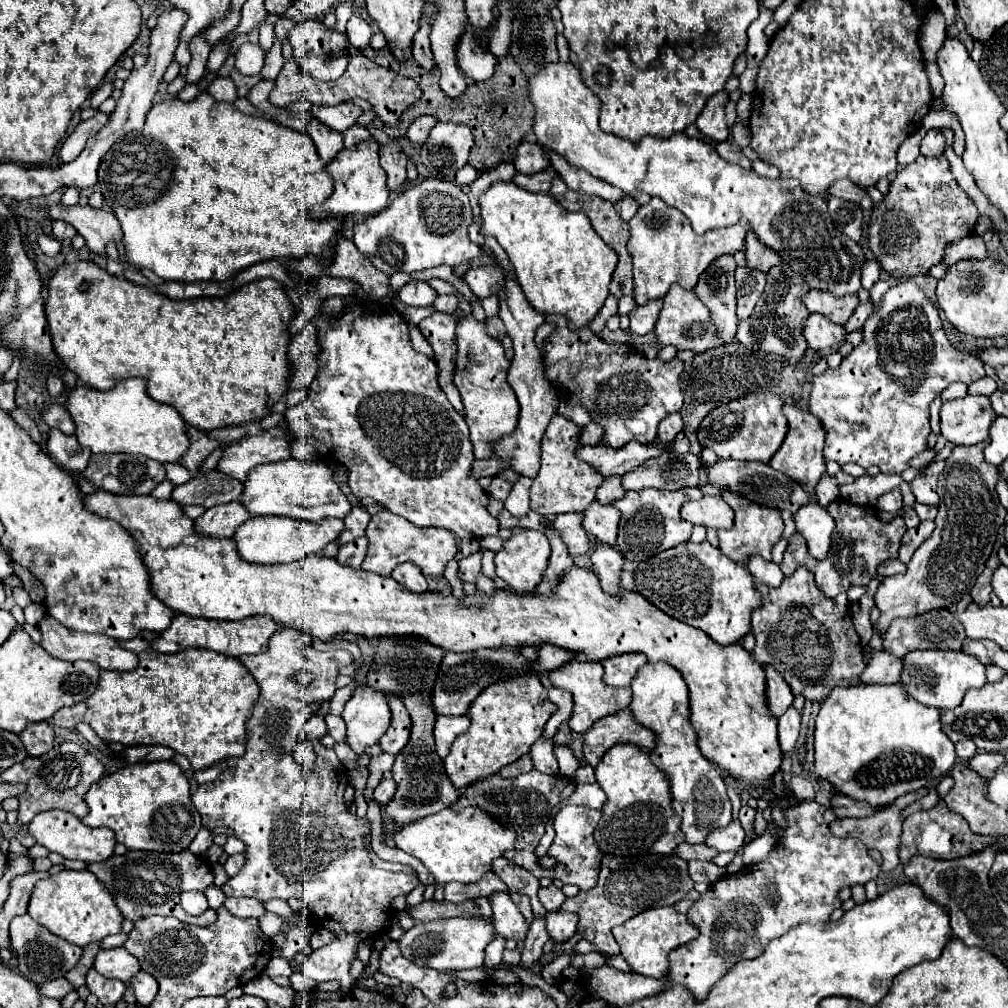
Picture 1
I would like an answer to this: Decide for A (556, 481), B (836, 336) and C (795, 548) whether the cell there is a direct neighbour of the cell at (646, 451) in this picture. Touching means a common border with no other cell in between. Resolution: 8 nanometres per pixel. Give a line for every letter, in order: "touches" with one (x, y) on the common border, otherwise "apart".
A: touches (588, 463)
B: apart
C: apart

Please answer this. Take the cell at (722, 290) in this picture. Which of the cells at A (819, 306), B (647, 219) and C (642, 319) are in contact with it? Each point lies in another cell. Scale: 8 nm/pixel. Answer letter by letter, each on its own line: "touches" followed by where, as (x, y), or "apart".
A: apart
B: touches (707, 266)
C: apart

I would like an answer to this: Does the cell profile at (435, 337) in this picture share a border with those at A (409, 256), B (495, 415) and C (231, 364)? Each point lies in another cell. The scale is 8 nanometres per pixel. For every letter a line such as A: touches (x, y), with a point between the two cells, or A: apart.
A: apart
B: touches (455, 345)
C: apart

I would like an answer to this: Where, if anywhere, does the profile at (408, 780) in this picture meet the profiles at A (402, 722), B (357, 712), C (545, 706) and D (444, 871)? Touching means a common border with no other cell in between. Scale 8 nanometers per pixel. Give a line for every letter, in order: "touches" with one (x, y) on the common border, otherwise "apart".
A: touches (407, 713)
B: touches (375, 689)
C: touches (448, 776)
D: touches (426, 815)

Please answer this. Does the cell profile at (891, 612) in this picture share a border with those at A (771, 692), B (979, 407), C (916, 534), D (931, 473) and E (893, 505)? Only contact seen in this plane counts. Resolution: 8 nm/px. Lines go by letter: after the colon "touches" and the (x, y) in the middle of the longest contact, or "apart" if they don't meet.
A: apart
B: touches (972, 444)
C: touches (923, 542)
D: touches (937, 483)
E: apart

